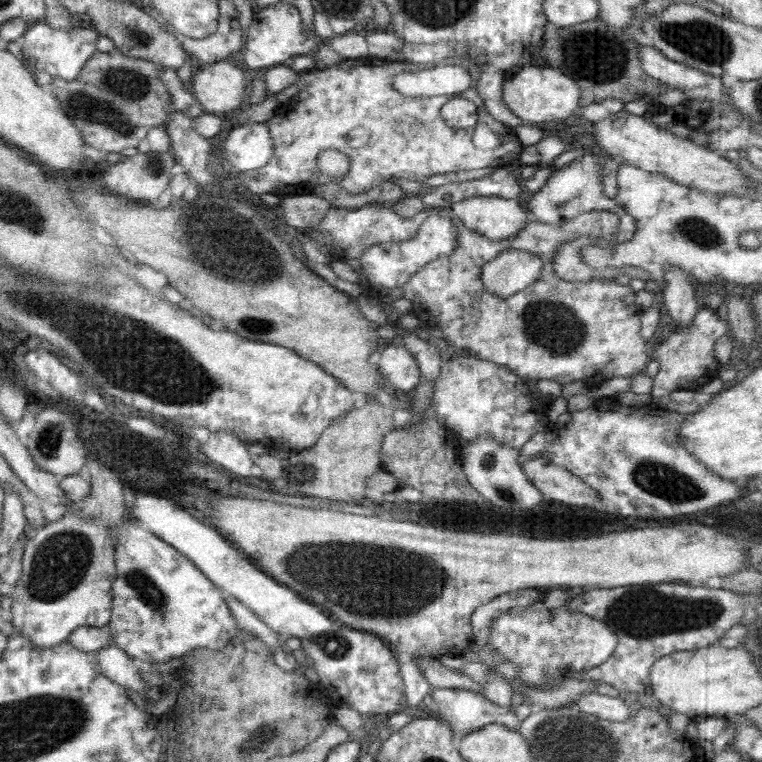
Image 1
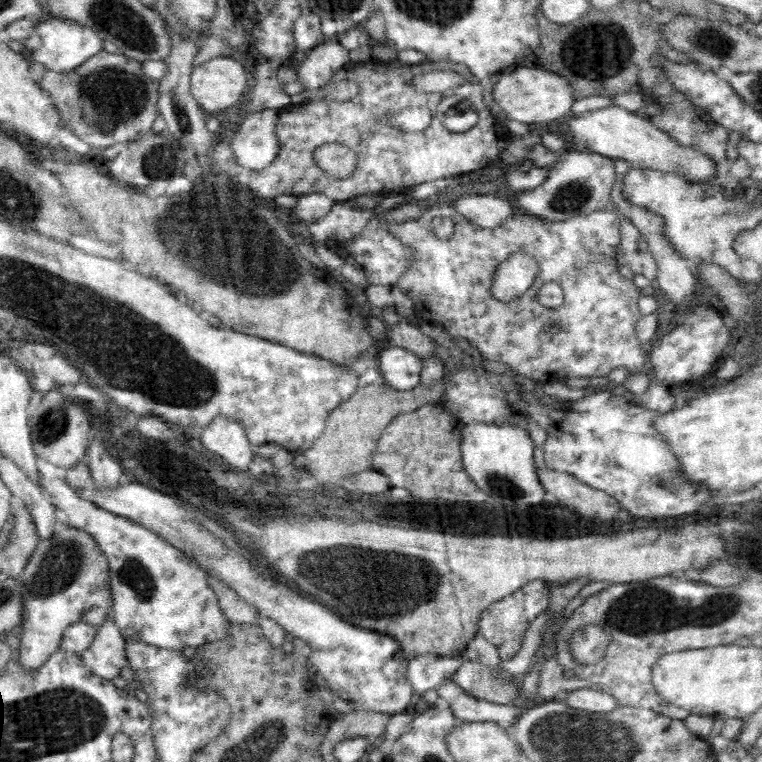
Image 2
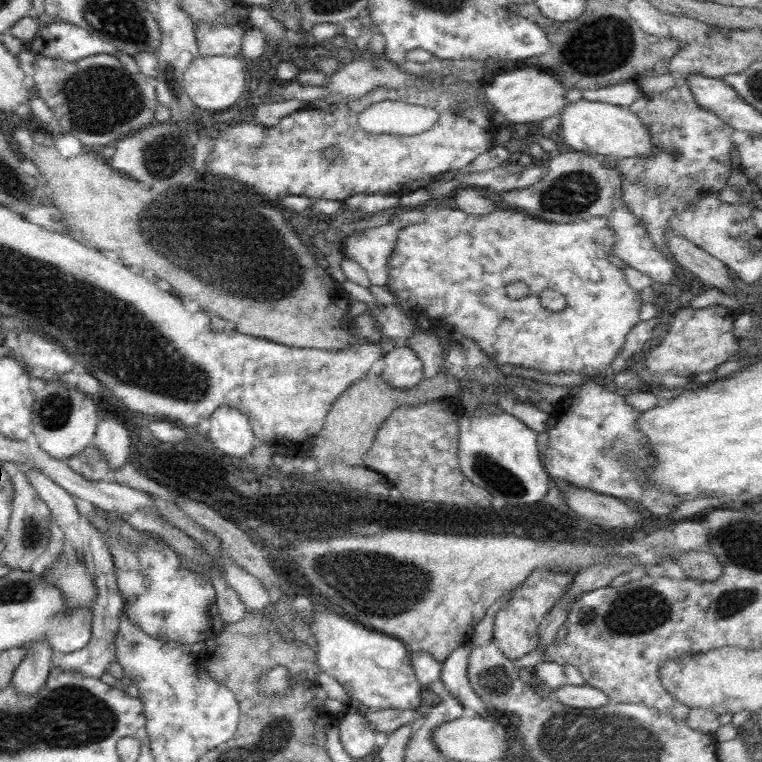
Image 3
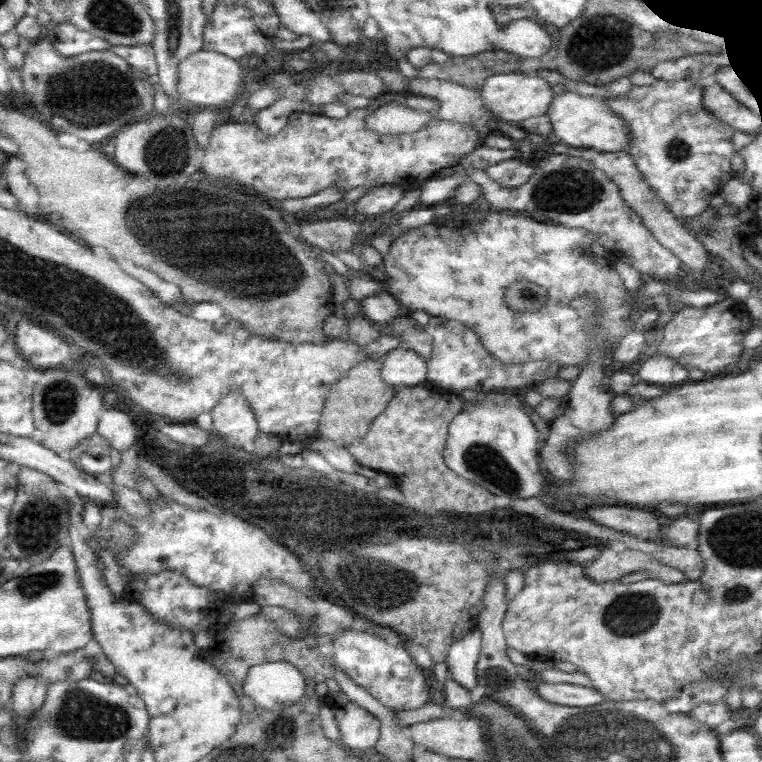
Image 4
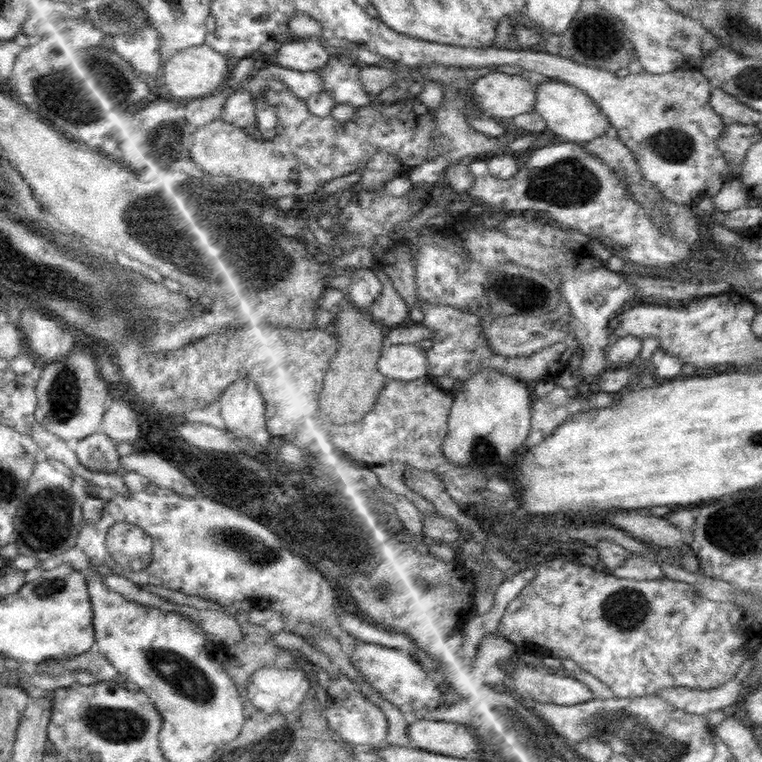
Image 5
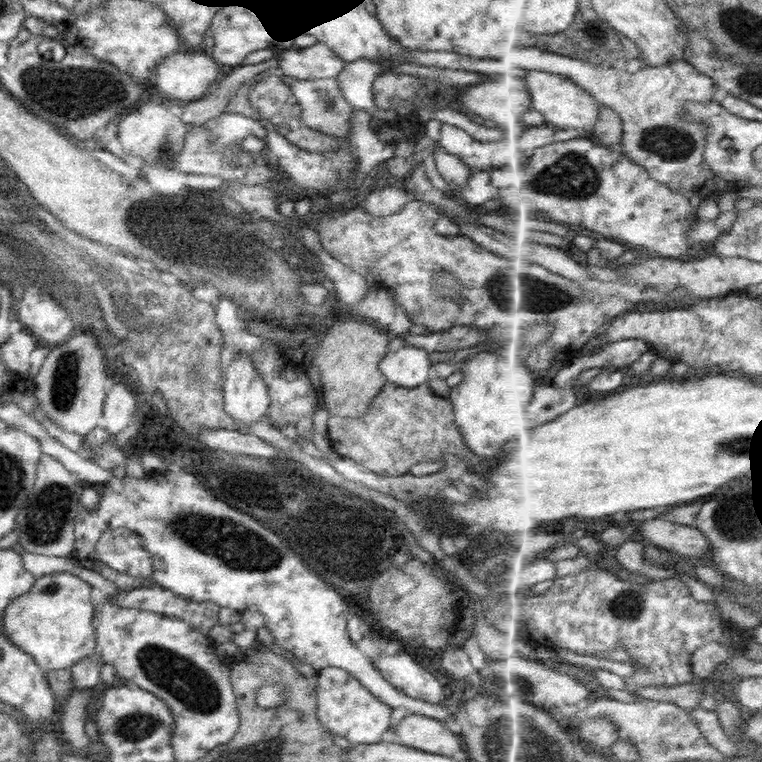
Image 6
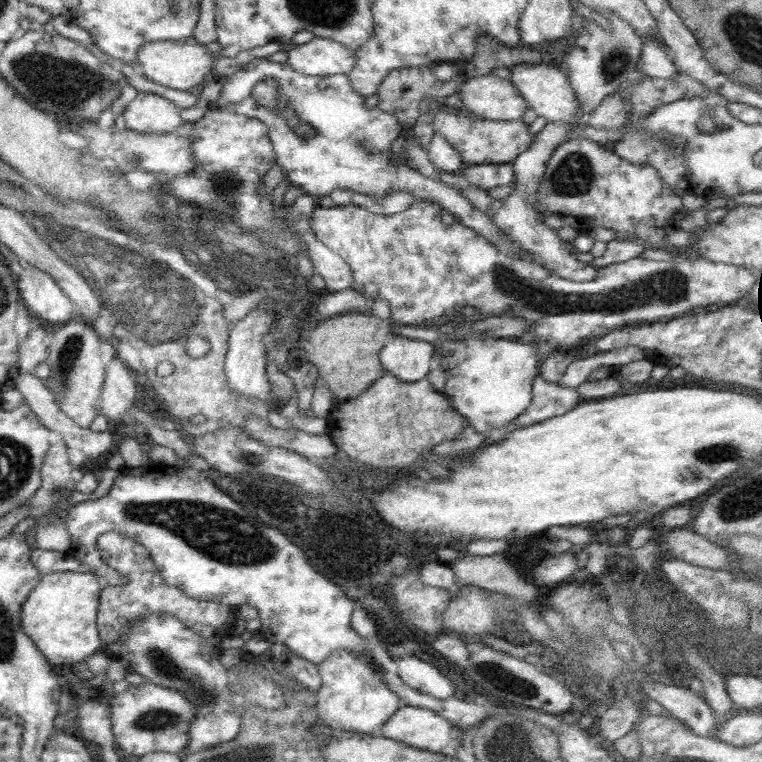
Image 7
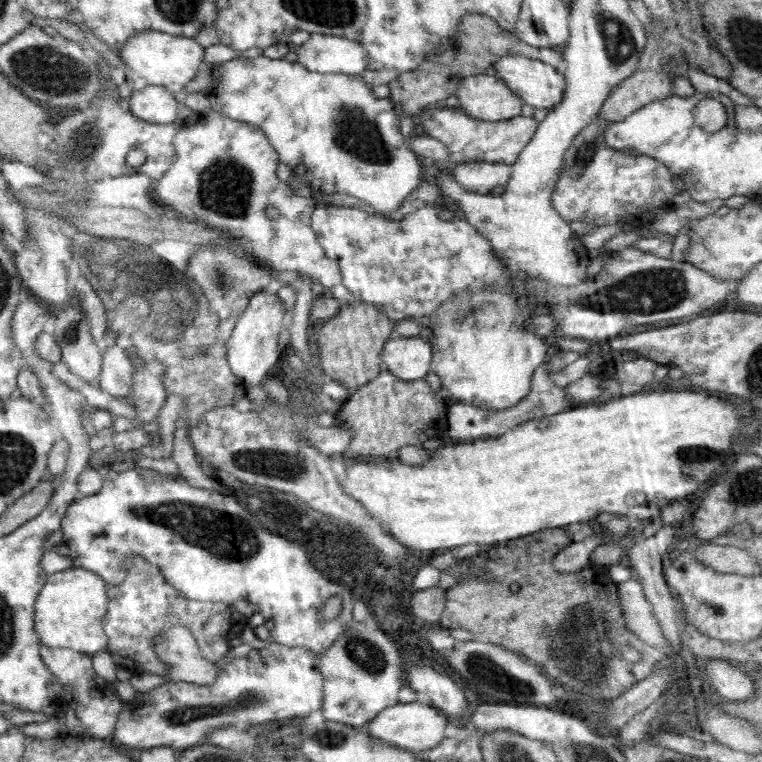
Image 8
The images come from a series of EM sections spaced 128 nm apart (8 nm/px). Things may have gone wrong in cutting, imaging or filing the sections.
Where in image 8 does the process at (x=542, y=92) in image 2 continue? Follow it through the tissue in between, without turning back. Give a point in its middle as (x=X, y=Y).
(x=482, y=96)

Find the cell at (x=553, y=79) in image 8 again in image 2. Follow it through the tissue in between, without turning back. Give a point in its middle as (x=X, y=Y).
(x=610, y=131)

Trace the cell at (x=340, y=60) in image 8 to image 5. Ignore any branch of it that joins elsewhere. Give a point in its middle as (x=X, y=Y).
(x=305, y=56)

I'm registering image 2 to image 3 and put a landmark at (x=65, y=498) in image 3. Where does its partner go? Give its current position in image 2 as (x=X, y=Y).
(x=65, y=498)

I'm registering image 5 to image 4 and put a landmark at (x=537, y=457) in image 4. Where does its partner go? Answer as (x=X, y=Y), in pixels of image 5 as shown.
(x=535, y=454)

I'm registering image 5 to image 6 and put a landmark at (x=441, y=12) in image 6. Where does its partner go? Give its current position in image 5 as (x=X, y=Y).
(x=439, y=5)

